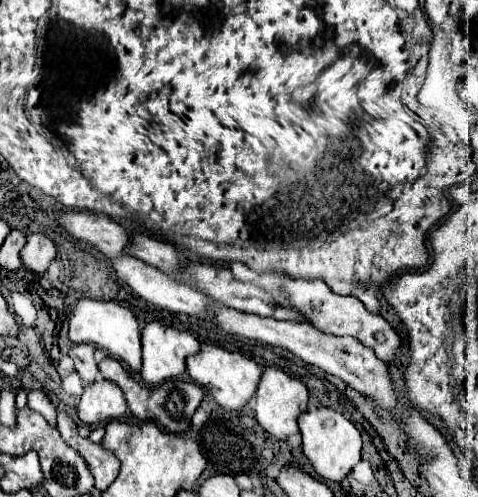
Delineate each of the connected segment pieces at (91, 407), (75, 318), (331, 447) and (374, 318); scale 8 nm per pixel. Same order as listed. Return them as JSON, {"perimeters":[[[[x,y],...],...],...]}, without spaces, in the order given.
{"perimeters":[[[[98,377],[94,383],[84,387],[78,405],[78,417],[84,425],[118,419],[124,413],[126,413],[126,399],[118,389],[118,385],[114,385],[112,381]]],[[[82,297],[74,313],[70,317],[70,339],[74,343],[94,343],[100,349],[106,349],[114,357],[126,361],[134,371],[140,371],[142,363],[142,345],[140,345],[140,325],[130,309],[114,303],[114,301],[96,301],[90,297]]],[[[320,405],[316,409],[308,409],[306,413],[302,413],[298,425],[302,433],[304,455],[310,459],[310,463],[314,465],[320,477],[330,481],[342,481],[352,471],[352,467],[360,461],[362,437],[358,429],[342,413]]],[[[286,277],[284,281],[284,291],[288,293],[288,303],[296,307],[300,313],[304,313],[308,321],[320,331],[332,333],[332,335],[356,337],[366,347],[374,349],[376,357],[386,363],[392,363],[398,359],[400,337],[394,331],[394,327],[382,315],[374,315],[368,309],[364,309],[362,301],[358,301],[356,297],[334,295],[324,281],[302,281],[302,279],[290,279],[290,277]]]]}

